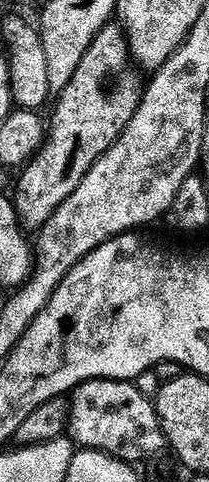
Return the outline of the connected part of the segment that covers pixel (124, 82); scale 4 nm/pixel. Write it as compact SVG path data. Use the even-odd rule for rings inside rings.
M106 26L99 33L97 43L87 50L75 74L64 81L65 89L57 100L53 124L51 120L45 144L37 151L36 156L20 169L21 196L27 207L37 208L41 218L48 217L51 210L59 207L65 200L67 188L61 183L68 178L69 171L73 168L77 148L82 148L81 156L86 162L98 160L120 138L121 131L129 125L135 110L139 110L141 105L142 73L131 59L130 45L117 40L121 32L113 27Z

